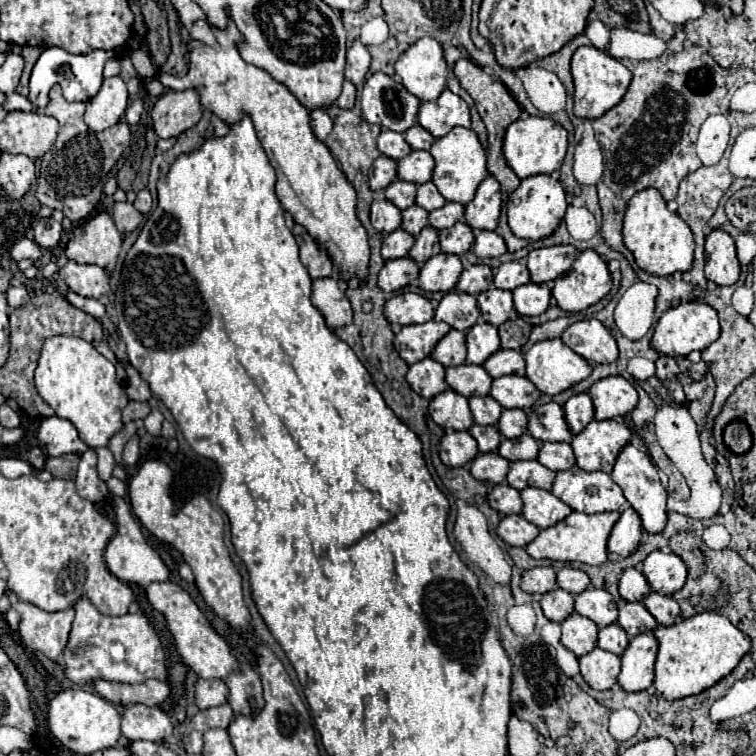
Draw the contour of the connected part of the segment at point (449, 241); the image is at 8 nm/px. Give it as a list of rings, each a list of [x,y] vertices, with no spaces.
[[[458,221],[454,227],[440,231],[440,245],[444,253],[462,255],[472,249],[474,239],[476,237],[474,237],[472,227],[468,227],[464,221]]]

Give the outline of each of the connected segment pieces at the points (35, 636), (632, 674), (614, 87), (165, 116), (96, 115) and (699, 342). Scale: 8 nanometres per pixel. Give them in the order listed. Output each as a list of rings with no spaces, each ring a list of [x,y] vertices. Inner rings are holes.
[[[6,591],[12,607],[20,613],[20,627],[18,633],[24,641],[24,645],[32,651],[44,653],[48,659],[56,661],[68,641],[72,619],[74,619],[74,609],[62,609],[62,611],[44,611],[38,609],[36,605],[18,601],[14,593]]]
[[[652,631],[634,637],[622,655],[622,671],[618,683],[626,691],[644,691],[654,681],[654,661],[658,653],[658,639]]]
[[[582,45],[572,57],[572,79],[574,79],[574,115],[582,119],[596,119],[608,109],[612,109],[626,93],[632,73],[622,65],[622,61],[610,57],[606,51],[592,45]]]
[[[166,91],[152,107],[152,125],[158,137],[178,137],[182,131],[194,127],[202,117],[198,93],[188,91]]]
[[[108,77],[104,79],[96,97],[86,103],[84,121],[92,131],[104,131],[120,121],[126,111],[126,103],[126,83],[120,77]]]
[[[688,301],[680,303],[678,307],[670,307],[658,321],[654,335],[652,335],[652,347],[658,353],[670,355],[670,357],[686,357],[692,351],[702,351],[710,343],[714,343],[720,337],[720,323],[718,323],[718,313],[714,307],[708,303],[698,303],[698,301]]]

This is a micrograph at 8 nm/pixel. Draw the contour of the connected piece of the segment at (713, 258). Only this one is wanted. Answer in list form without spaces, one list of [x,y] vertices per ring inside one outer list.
[[[712,229],[706,237],[706,279],[716,285],[734,285],[740,277],[740,263],[736,257],[734,239],[722,231]]]

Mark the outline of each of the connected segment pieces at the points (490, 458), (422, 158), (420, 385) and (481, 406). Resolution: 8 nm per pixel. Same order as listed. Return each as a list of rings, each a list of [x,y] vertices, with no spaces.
[[[496,451],[492,453],[478,453],[470,465],[470,473],[476,481],[484,485],[498,485],[506,479],[510,469],[510,461],[500,457]]]
[[[412,151],[398,161],[398,179],[422,185],[432,179],[434,159],[428,151]]]
[[[430,357],[410,365],[406,381],[410,383],[410,387],[418,395],[422,395],[426,399],[432,399],[432,397],[436,397],[448,389],[446,367],[434,359],[430,359]]]
[[[470,397],[470,411],[474,415],[476,425],[496,425],[500,419],[500,405],[494,401],[494,397]]]

